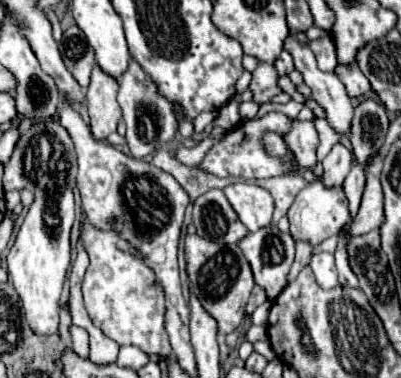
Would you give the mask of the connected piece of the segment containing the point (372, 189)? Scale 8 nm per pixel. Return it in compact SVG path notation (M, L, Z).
M374 158L374 162L368 166L368 178L366 178L366 188L364 188L364 196L362 196L358 216L354 216L354 220L350 220L348 226L344 226L344 228L350 228L350 236L360 236L360 234L378 230L382 226L382 220L384 220L384 196L382 196L382 186L380 186L380 172L382 172L382 160Z

